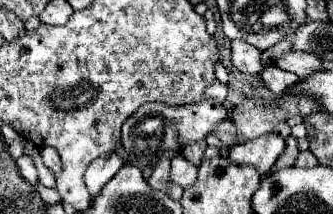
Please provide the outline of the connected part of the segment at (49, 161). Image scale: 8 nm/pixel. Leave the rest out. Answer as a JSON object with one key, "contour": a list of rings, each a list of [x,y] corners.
{"contour":[[[40,148],[40,158],[42,158],[42,162],[44,162],[44,166],[46,168],[50,168],[54,174],[60,170],[60,156],[58,156],[58,152],[54,150],[54,148]]]}

